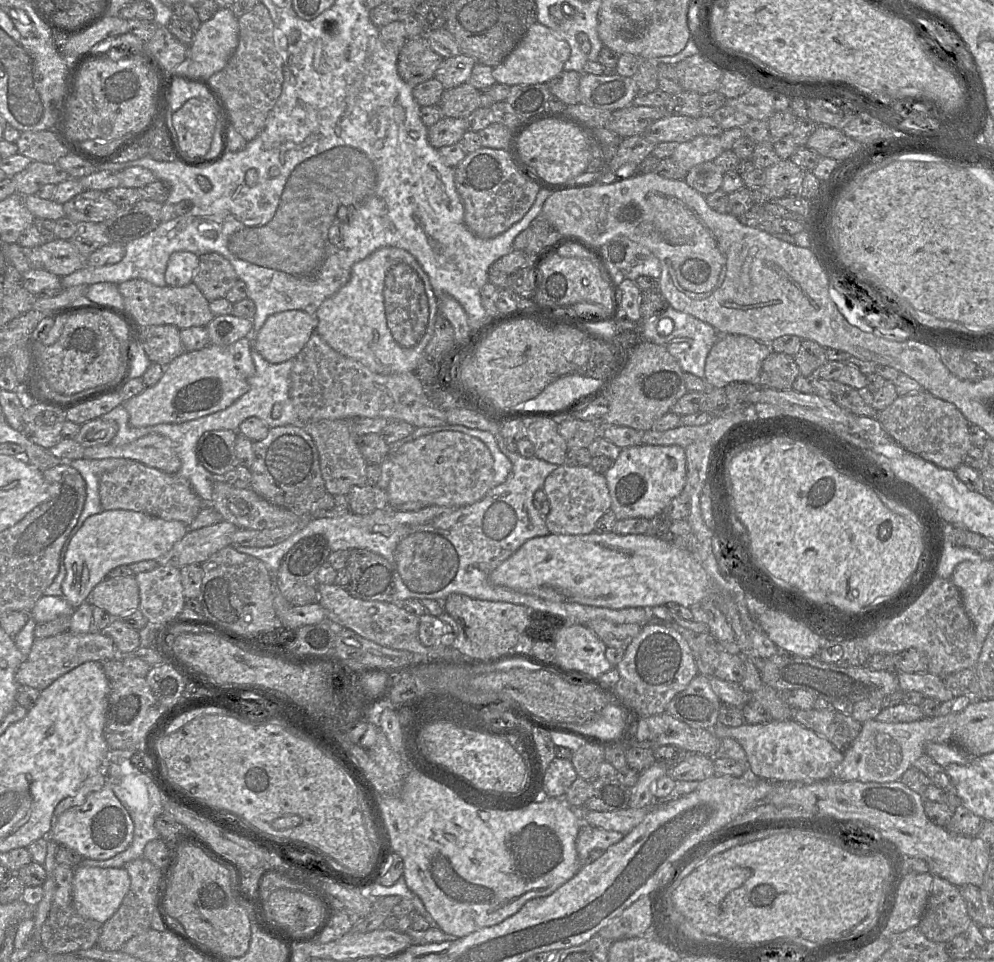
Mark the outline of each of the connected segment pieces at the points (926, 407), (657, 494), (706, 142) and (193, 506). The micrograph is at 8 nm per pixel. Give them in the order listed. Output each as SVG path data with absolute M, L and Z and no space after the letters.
M927 391L898 396L891 405L878 411L876 418L901 447L944 469L957 468L973 446L969 435L970 423L959 409Z
M648 445L622 448L613 466L605 474L610 497L611 509L618 520L628 518L652 519L656 514L663 512L670 501L680 495L686 484L686 453L685 448L679 445Z
M698 135L690 141L677 144L671 158L689 171L695 165L713 161L723 151L720 136Z
M130 460L101 475L99 497L104 510L132 510L164 520L177 520L189 526L203 507L203 501L190 482L177 473L167 473Z

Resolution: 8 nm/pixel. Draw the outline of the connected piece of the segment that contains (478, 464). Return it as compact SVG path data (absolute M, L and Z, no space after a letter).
M461 432L427 434L405 443L390 458L391 479L386 491L392 507L406 502L420 502L423 507L463 507L481 500L492 488L494 459L489 448L480 439Z

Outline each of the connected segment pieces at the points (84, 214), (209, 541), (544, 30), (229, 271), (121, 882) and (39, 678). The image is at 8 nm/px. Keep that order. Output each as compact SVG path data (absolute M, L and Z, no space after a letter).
M84 190L66 203L63 209L65 217L75 223L102 223L117 213L119 207L106 195L106 191Z
M228 521L189 531L164 555L156 559L159 565L183 568L202 564L211 555L233 544L233 534L238 528Z
M537 22L530 27L512 53L493 68L496 83L514 85L535 85L548 83L564 71L564 64L570 58L569 44L550 28Z
M217 252L199 256L199 265L192 282L208 301L225 298L239 280L231 263Z
M78 866L74 868L73 906L83 917L101 924L120 907L130 888L130 876L122 868Z
M67 631L54 636L35 639L29 654L18 667L15 679L18 685L31 686L42 691L57 678L85 662L105 662L118 656L118 649L113 639L102 631L91 631L85 634Z

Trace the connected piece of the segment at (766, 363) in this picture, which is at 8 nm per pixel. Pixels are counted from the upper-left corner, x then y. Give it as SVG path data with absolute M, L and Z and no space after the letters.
M771 352L762 363L758 385L777 390L793 390L792 385L800 375L794 356Z

